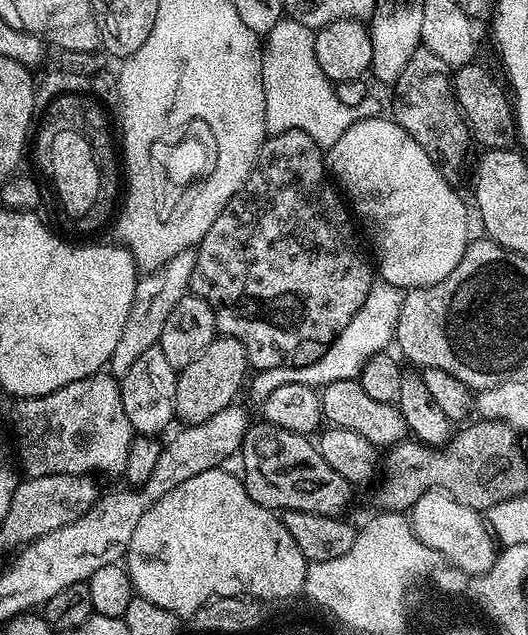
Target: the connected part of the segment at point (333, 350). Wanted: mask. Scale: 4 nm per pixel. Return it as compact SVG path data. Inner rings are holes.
M376 281L371 284L365 305L353 313L353 321L341 329L341 333L331 342L327 352L310 367L292 367L291 383L309 385L316 389L328 387L333 381L349 381L359 378L359 370L377 353L388 350L395 343L397 321L401 317L404 292L389 283Z

